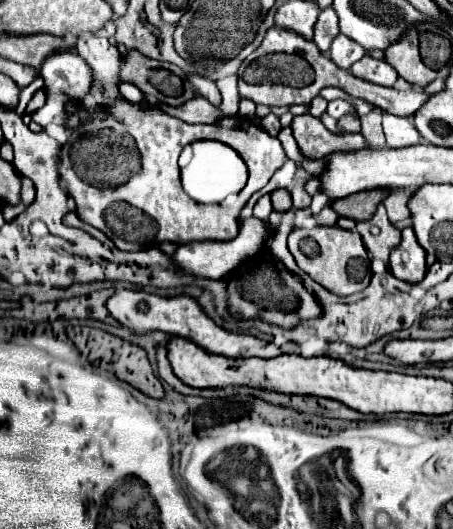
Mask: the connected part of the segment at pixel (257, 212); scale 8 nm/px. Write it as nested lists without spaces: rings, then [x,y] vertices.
[[[263,196],[263,198],[255,204],[255,208],[253,208],[253,216],[259,218],[259,220],[267,220],[269,214],[271,214],[271,200],[269,200],[269,196]]]

